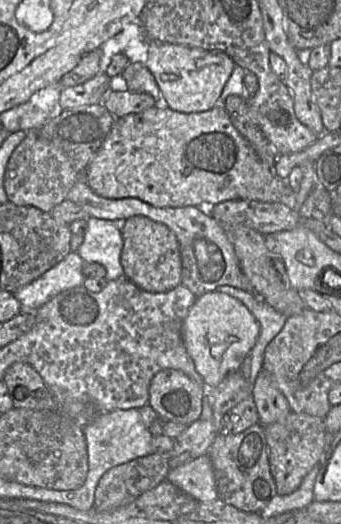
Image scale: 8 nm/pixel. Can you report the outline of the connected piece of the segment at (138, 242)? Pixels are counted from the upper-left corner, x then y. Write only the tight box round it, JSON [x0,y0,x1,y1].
[121,216,181,293]

